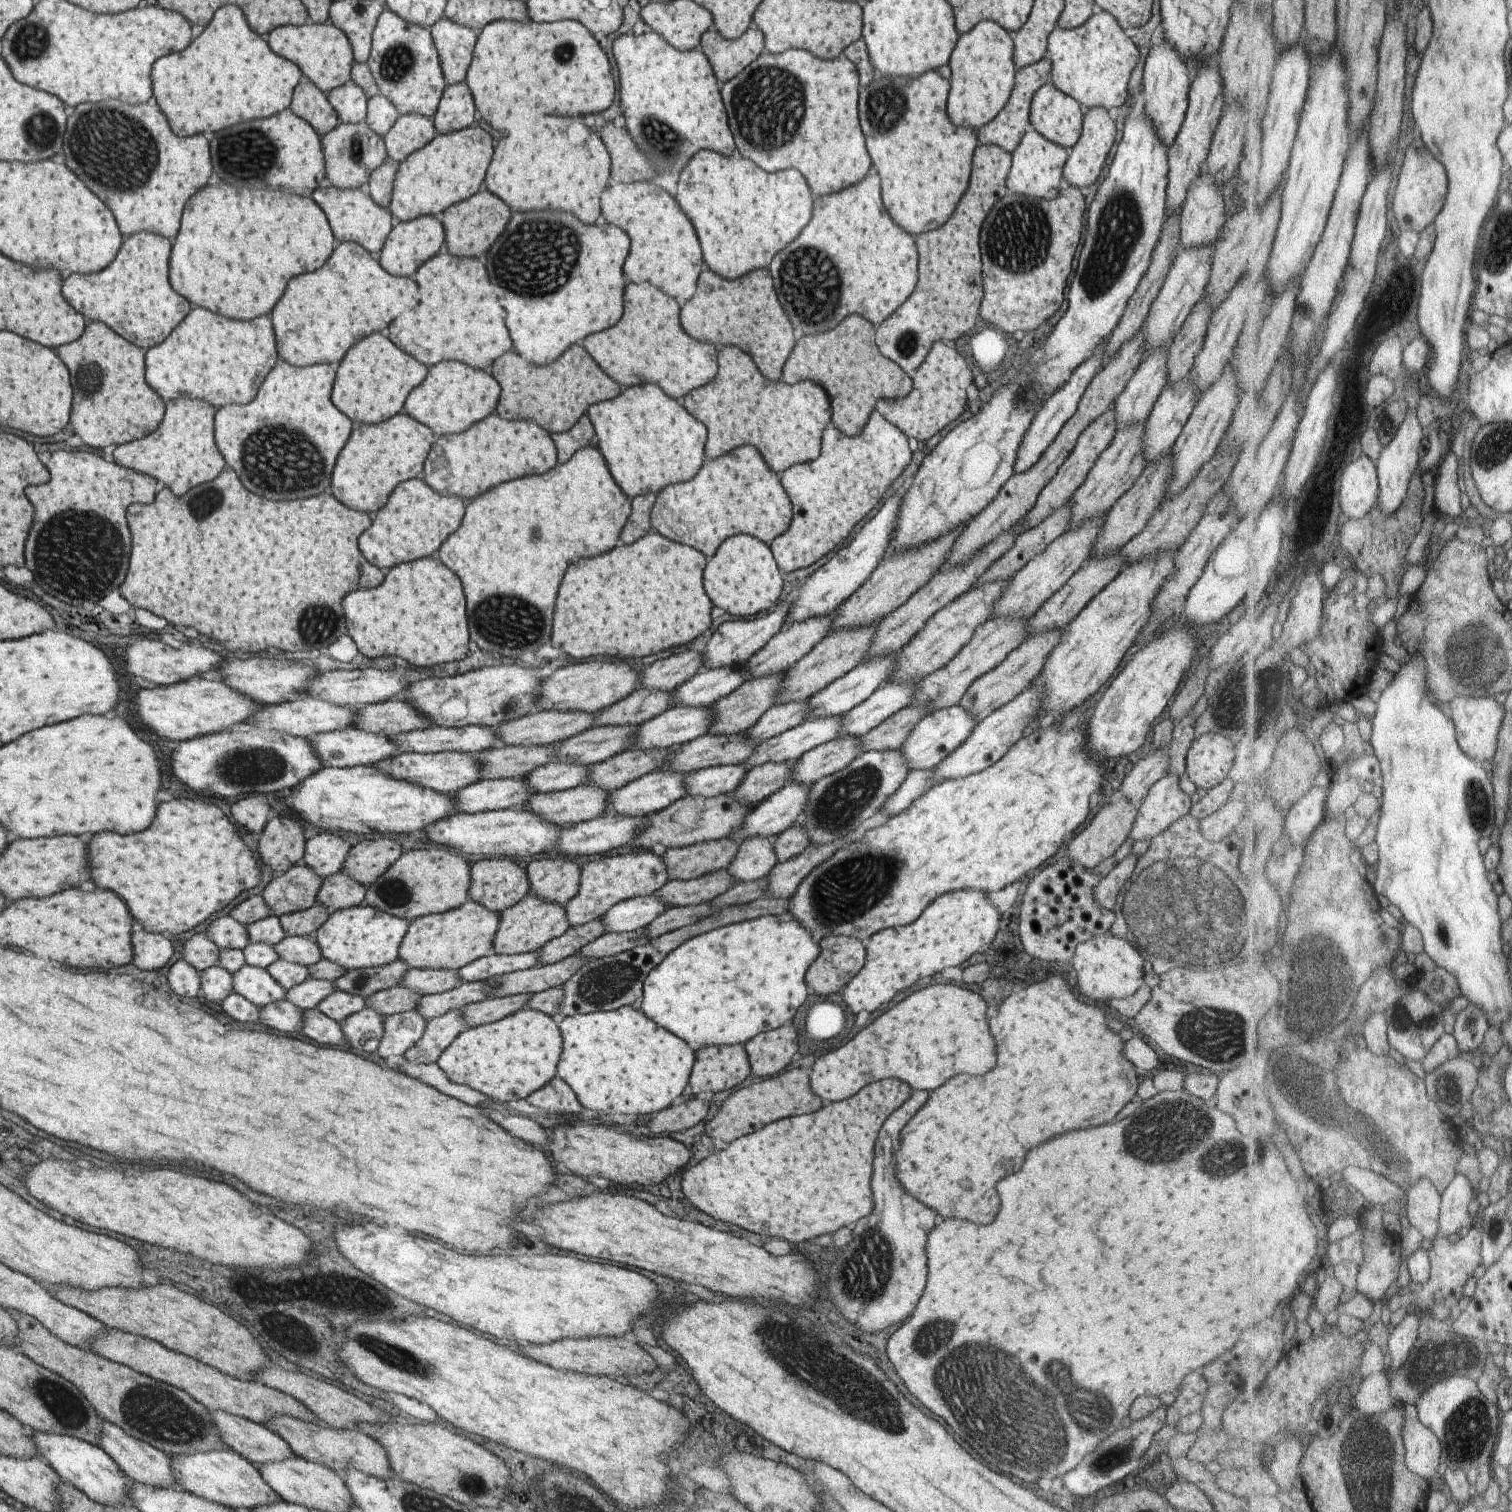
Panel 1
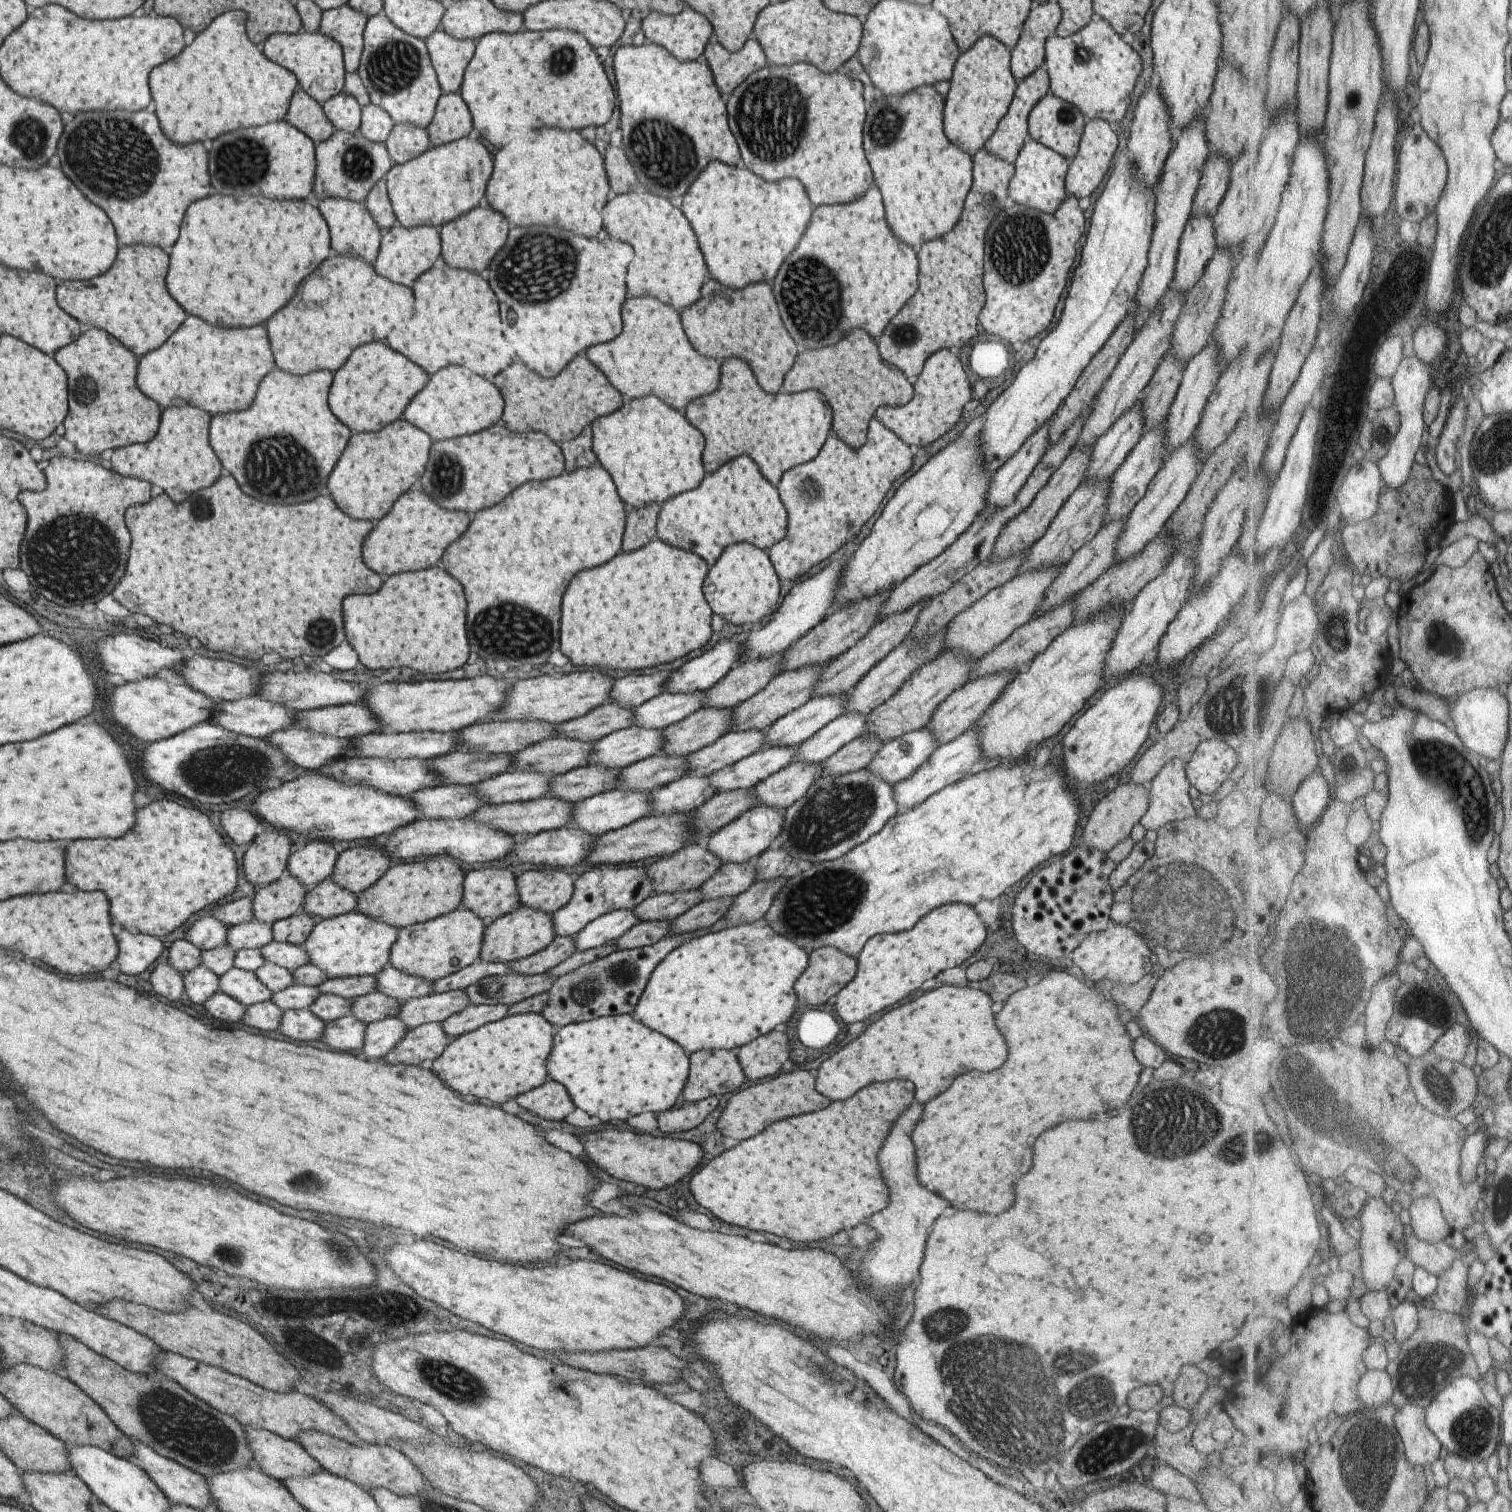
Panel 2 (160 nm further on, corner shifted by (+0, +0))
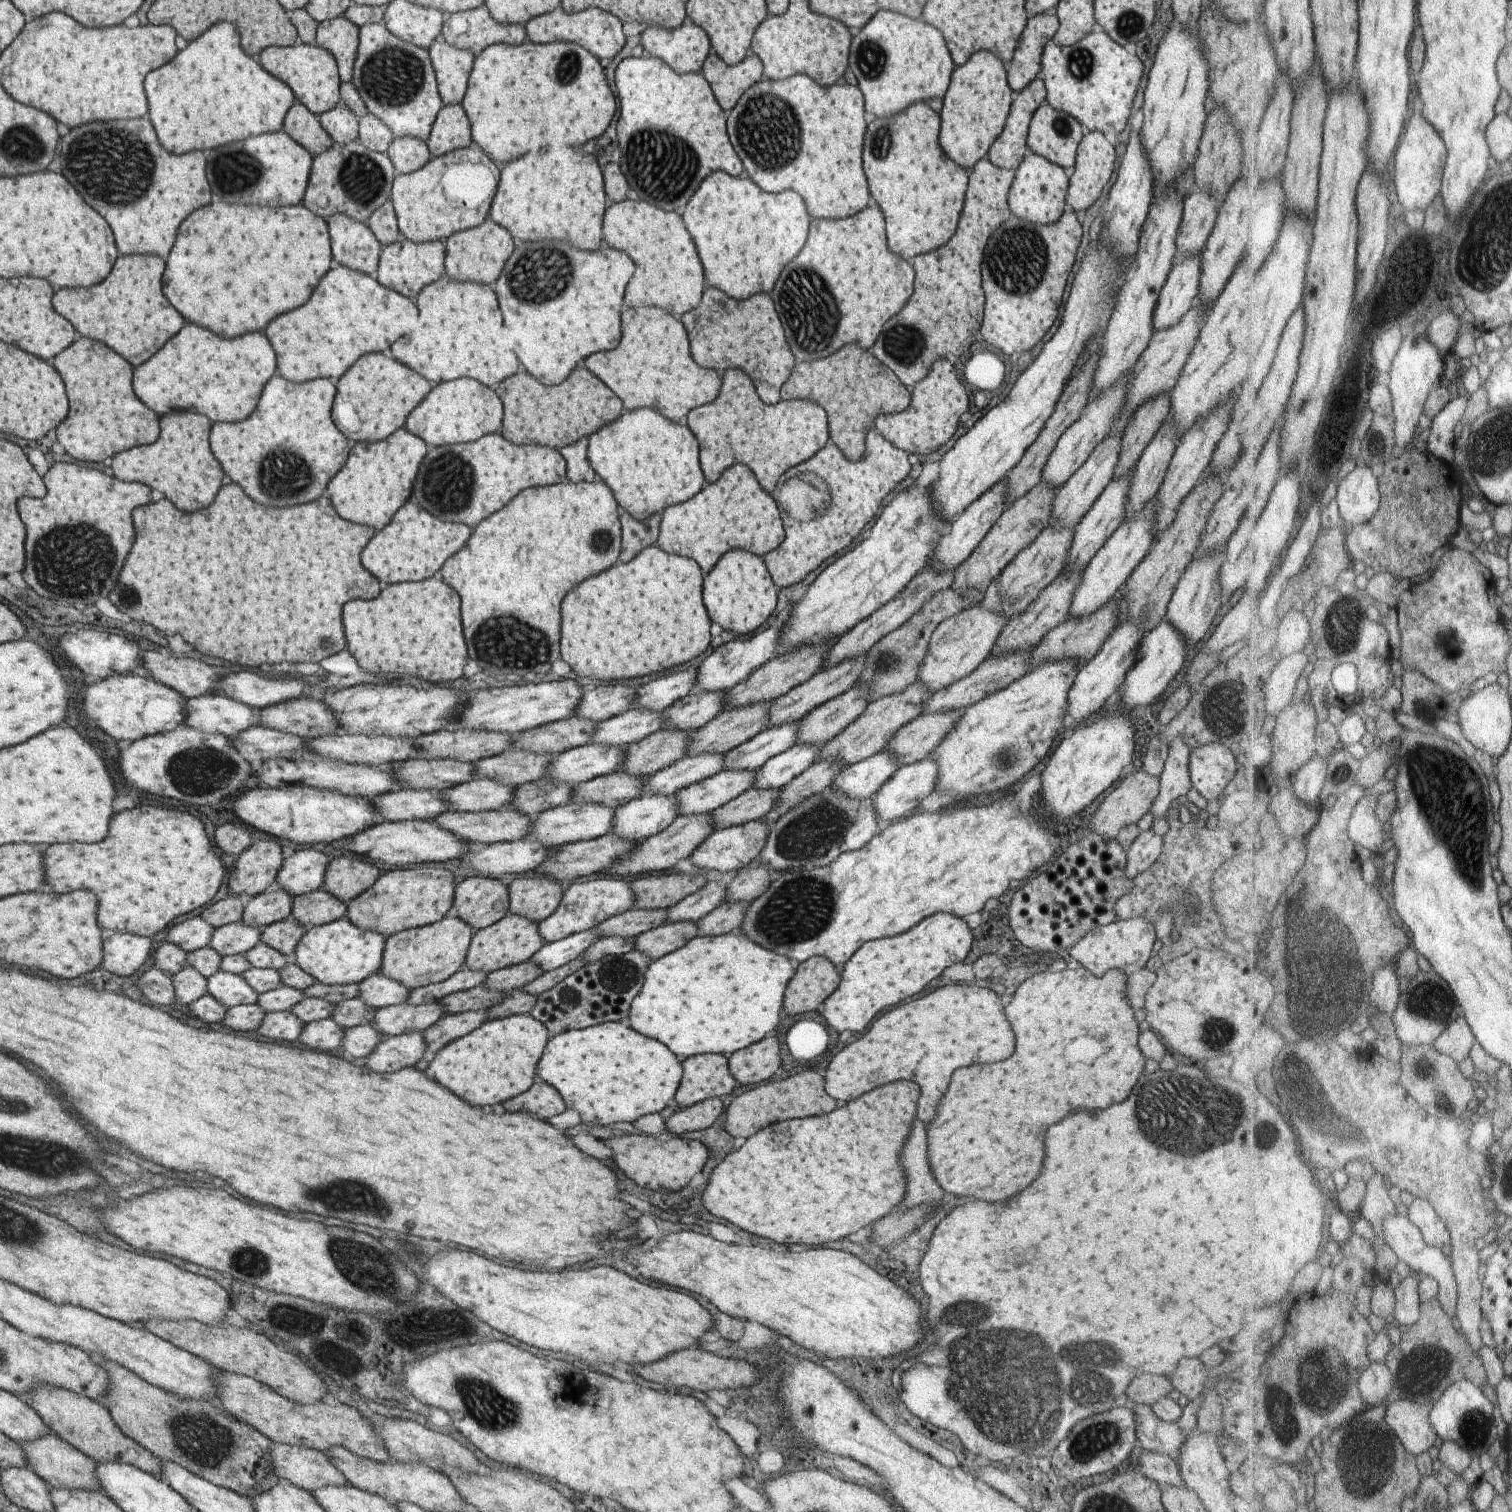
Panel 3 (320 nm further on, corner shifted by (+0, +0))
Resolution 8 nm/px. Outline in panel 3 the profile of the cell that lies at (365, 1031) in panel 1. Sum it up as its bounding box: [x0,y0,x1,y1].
[297,1018,343,1054]

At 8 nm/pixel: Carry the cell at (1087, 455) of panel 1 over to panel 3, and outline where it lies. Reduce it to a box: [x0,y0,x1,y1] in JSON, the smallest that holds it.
[949,483,1055,591]

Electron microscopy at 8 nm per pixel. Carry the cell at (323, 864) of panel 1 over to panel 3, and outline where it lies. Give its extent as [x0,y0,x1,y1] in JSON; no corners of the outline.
[274,849,330,898]

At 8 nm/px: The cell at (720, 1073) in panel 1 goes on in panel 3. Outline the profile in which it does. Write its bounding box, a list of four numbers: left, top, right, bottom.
[674,1053,738,1109]

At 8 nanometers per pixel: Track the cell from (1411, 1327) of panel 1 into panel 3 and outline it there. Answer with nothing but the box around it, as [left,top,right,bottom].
[1394,1274,1422,1328]

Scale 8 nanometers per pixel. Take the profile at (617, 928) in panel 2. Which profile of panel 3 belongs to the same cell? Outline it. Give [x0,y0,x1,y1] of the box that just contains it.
[528,928,597,972]

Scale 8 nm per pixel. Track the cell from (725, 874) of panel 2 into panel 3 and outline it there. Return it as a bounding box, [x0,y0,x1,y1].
[665,882,724,923]

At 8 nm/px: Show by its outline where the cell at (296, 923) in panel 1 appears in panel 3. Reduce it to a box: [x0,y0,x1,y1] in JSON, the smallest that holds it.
[261,914,305,958]

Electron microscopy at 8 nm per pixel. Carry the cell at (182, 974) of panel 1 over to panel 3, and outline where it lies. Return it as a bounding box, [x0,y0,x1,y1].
[137,967,174,1007]

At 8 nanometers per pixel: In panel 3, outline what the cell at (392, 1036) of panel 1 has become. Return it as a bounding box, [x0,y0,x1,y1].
[338,1024,382,1058]

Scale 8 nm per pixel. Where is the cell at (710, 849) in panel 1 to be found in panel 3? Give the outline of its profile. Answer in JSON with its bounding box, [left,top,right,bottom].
[628,870,705,909]

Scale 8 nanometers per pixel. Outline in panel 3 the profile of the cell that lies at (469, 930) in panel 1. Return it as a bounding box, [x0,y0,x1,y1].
[379,916,474,990]

